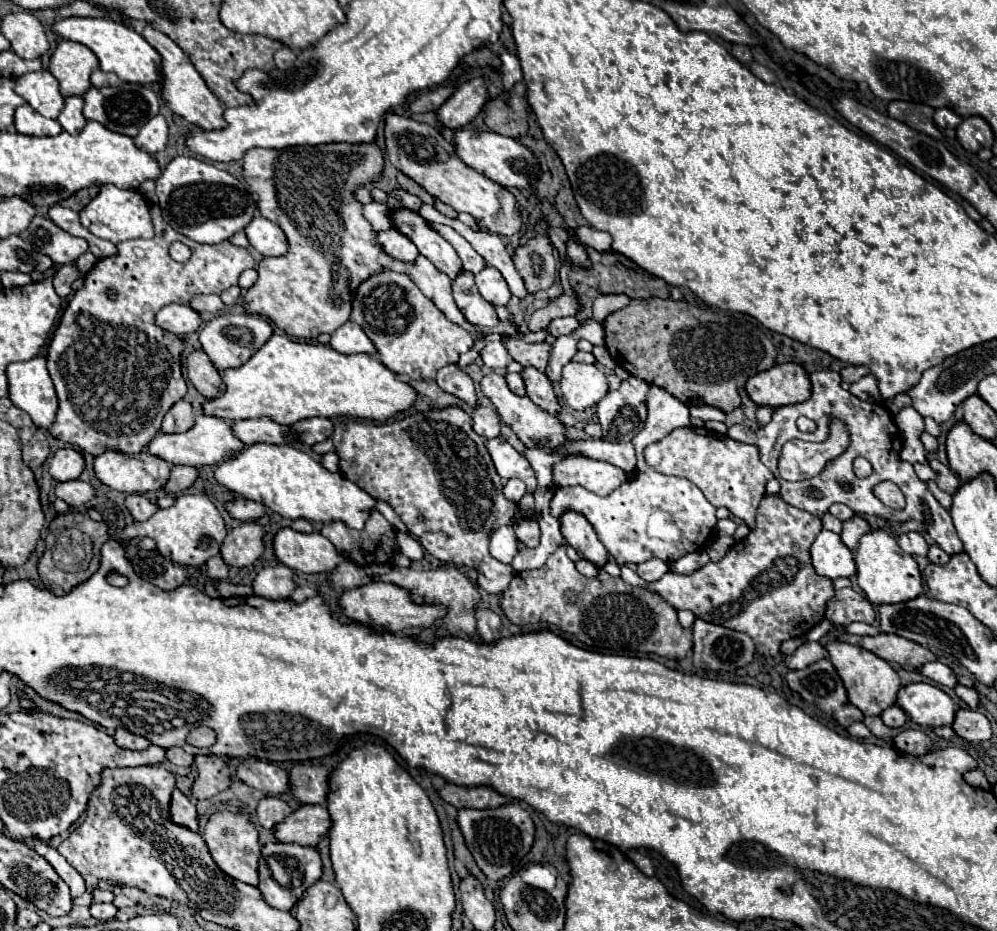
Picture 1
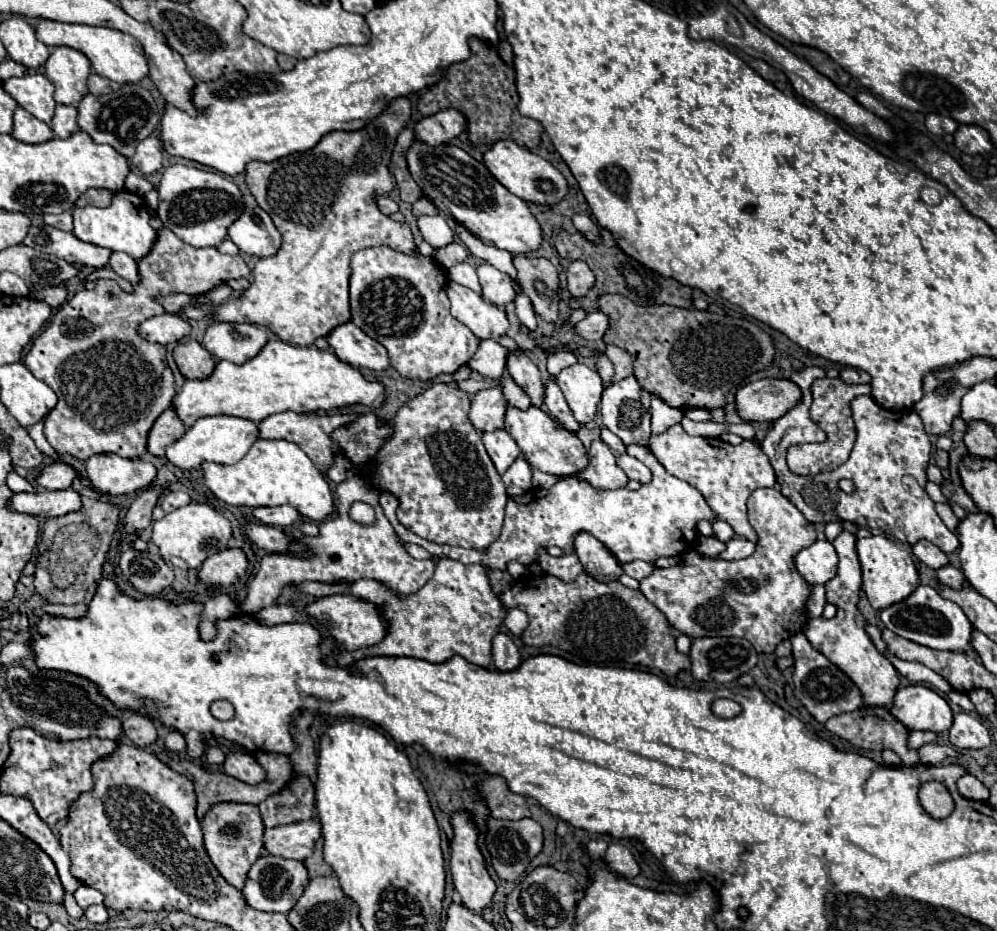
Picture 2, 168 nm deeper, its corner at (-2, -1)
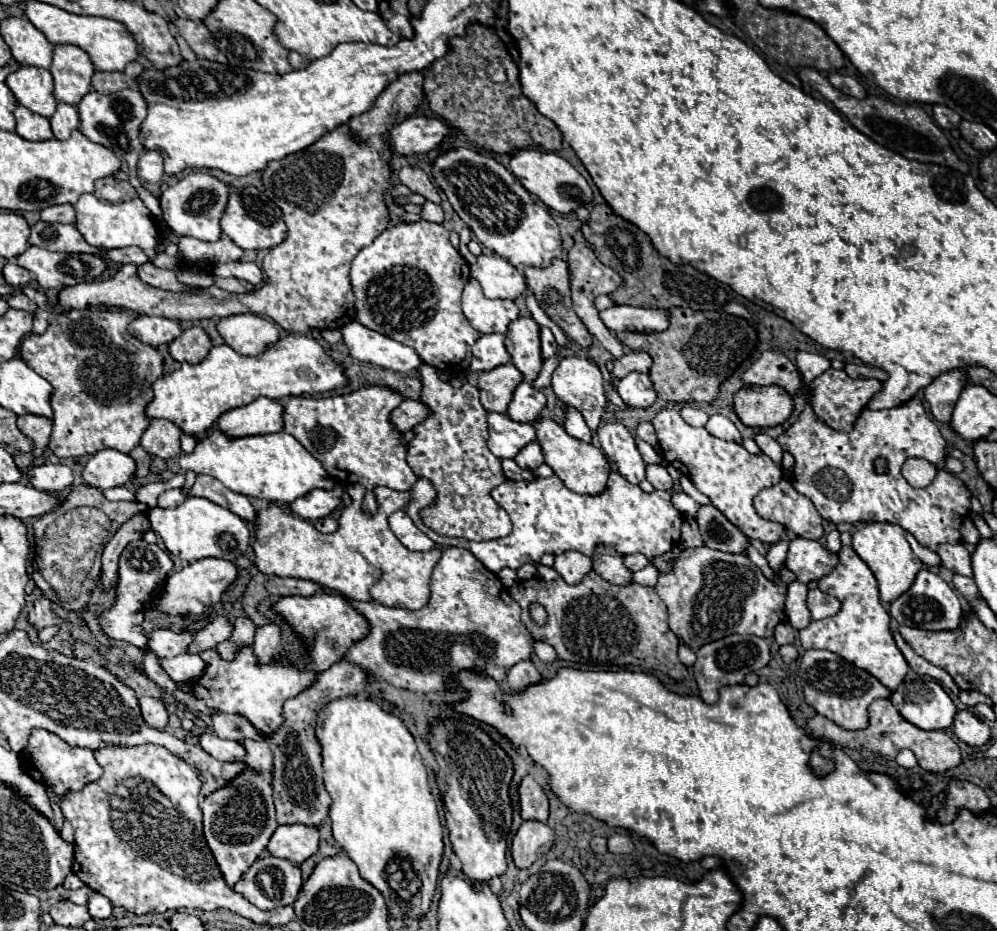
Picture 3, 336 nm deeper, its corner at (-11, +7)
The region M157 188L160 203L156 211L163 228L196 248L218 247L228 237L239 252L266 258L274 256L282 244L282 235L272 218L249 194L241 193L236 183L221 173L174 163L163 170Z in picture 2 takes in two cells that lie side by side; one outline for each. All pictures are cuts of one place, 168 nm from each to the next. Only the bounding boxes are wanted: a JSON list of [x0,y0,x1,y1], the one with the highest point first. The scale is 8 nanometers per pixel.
[[156,163,245,248],[227,194,282,258]]

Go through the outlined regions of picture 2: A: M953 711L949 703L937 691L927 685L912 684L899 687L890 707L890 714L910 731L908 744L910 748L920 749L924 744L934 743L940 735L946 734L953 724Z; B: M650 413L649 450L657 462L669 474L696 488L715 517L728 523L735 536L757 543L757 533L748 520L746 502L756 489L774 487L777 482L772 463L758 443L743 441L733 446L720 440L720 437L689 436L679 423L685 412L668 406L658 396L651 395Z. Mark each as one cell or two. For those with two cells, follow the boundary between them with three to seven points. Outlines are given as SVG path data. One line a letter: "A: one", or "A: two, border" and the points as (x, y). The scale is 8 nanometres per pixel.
A: two, border (910, 731), (929, 730), (939, 736)
B: two, border (679, 423), (671, 424), (660, 433), (651, 434)

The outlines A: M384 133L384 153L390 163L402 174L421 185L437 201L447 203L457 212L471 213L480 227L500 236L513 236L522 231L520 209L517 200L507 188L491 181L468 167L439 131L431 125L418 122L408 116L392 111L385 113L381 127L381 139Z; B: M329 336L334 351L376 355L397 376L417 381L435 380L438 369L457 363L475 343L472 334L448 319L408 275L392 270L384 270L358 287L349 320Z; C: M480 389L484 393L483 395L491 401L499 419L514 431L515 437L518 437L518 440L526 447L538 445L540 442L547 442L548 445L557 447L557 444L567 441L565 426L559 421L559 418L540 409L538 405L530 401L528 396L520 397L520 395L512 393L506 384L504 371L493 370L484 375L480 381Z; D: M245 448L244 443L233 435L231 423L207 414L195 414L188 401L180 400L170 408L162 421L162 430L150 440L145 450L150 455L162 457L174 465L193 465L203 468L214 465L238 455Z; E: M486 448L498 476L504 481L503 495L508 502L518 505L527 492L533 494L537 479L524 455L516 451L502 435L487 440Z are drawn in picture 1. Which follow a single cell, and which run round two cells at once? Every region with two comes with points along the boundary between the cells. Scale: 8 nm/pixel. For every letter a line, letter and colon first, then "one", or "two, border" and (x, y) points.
A: one
B: two, border (348, 320), (352, 320), (363, 331), (375, 348), (376, 354)
C: one
D: two, border (195, 414), (193, 425), (186, 430), (181, 432), (161, 431)
E: two, border (504, 481), (507, 478), (517, 477), (525, 485), (527, 491)

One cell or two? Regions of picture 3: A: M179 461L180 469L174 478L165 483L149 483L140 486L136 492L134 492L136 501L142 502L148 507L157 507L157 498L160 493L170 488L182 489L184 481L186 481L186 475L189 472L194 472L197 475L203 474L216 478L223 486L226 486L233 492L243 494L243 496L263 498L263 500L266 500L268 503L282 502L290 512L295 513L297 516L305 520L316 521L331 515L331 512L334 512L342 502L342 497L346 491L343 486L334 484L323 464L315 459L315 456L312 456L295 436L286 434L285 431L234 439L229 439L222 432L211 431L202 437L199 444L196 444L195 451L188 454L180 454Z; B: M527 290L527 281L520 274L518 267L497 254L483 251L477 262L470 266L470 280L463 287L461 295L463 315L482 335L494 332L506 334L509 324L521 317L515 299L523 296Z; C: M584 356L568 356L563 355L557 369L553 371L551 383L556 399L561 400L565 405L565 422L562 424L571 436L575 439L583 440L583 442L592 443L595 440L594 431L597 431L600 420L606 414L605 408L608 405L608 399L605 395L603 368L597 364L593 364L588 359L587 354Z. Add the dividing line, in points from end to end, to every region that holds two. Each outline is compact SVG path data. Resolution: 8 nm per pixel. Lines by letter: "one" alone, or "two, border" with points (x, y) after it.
A: two, border (333, 483), (330, 488), (313, 488), (293, 499), (287, 506)
B: two, border (470, 277), (472, 276), (477, 280), (482, 292), (487, 297), (508, 298), (514, 301)
C: two, border (565, 405), (568, 404), (574, 407), (593, 431)

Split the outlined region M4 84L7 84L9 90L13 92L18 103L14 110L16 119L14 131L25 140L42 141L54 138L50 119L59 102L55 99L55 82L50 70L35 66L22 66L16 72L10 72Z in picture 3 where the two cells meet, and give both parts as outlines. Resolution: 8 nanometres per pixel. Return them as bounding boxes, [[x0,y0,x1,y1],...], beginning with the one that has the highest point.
[[4,66,59,119],[14,104,54,141]]

